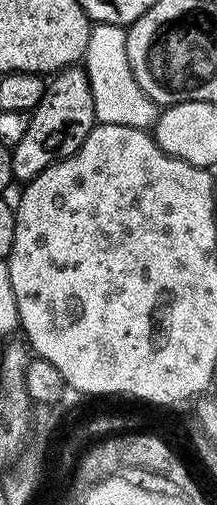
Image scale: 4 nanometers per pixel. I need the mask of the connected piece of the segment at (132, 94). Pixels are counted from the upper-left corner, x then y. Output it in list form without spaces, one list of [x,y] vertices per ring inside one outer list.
[[[94,23],[90,28],[88,49],[84,56],[84,70],[92,85],[94,117],[98,123],[150,129],[153,128],[160,111],[146,96],[144,89],[140,89],[136,77],[132,77],[132,69],[128,65],[126,33],[126,27],[117,27],[111,23]]]

